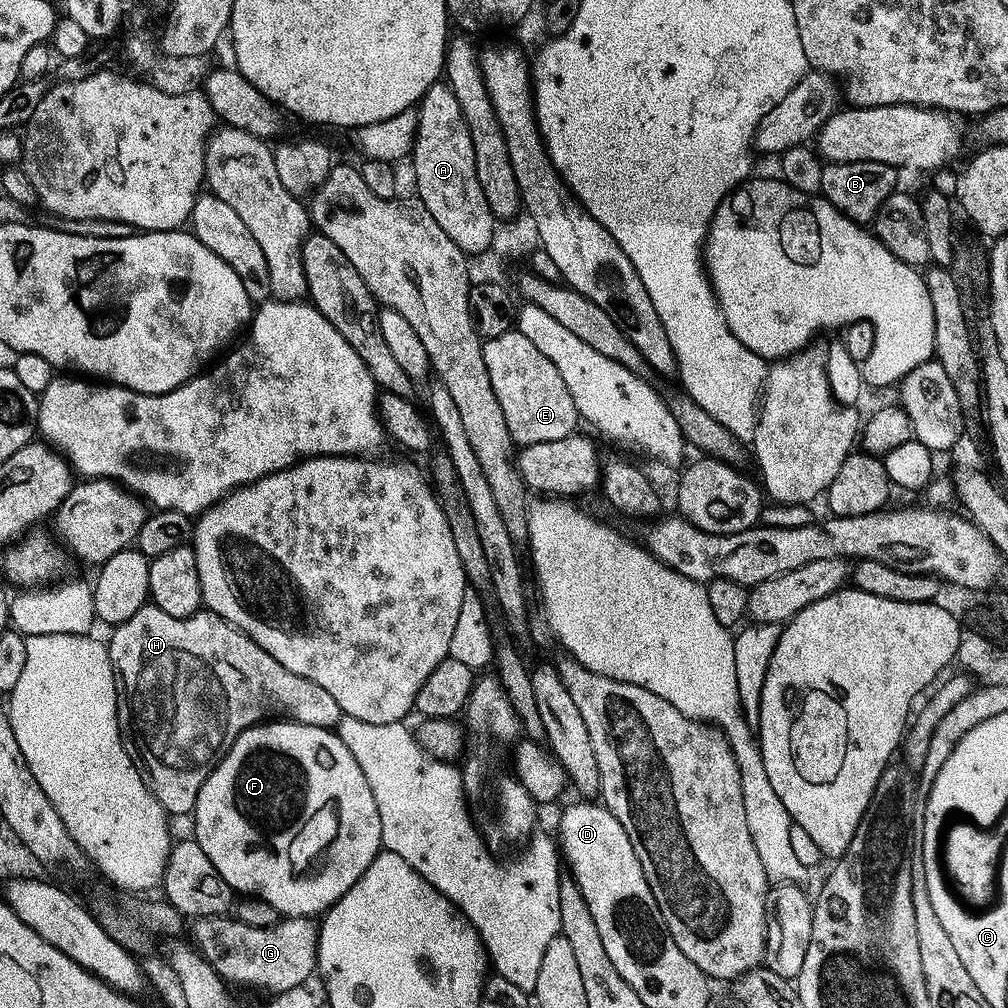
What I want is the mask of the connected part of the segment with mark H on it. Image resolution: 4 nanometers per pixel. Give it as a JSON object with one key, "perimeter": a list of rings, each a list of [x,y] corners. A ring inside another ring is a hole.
{"perimeter":[[[149,602],[138,610],[138,614],[134,614],[134,618],[115,625],[111,632],[112,637],[107,637],[106,643],[110,654],[110,666],[116,675],[116,709],[120,720],[120,734],[125,741],[137,740],[140,743],[137,748],[131,749],[132,758],[136,761],[140,769],[140,777],[146,782],[150,794],[154,794],[154,798],[158,798],[158,802],[164,807],[164,811],[169,817],[191,817],[195,813],[200,787],[206,782],[208,775],[214,771],[217,762],[228,753],[232,743],[247,728],[253,728],[265,717],[275,718],[280,722],[331,729],[335,729],[342,719],[338,702],[334,702],[334,697],[327,690],[322,690],[322,686],[318,686],[318,682],[310,682],[310,678],[302,678],[298,674],[286,670],[286,666],[282,666],[282,662],[278,662],[278,658],[270,658],[270,654],[266,654],[266,650],[262,650],[262,646],[258,646],[258,642],[254,642],[241,628],[226,622],[226,618],[213,612],[197,610],[193,616],[174,618],[174,614],[166,614],[166,610],[157,608],[155,604]],[[147,740],[164,740],[164,744],[144,744]]]}

